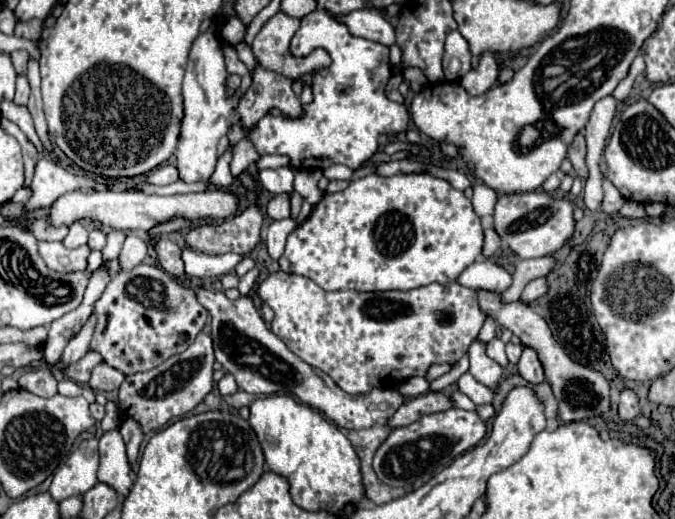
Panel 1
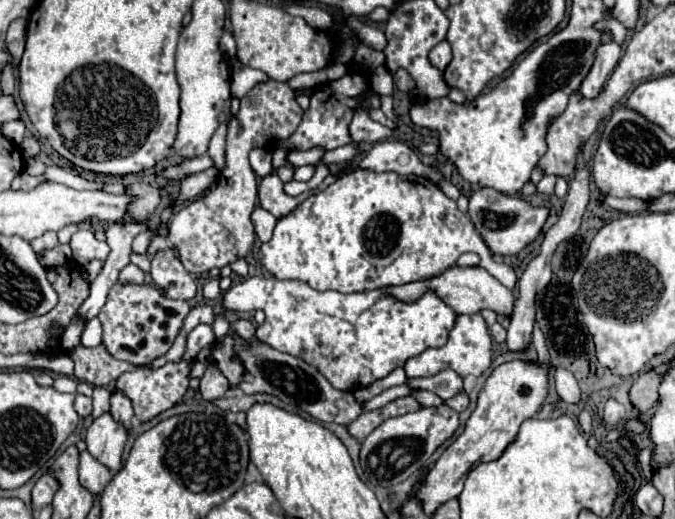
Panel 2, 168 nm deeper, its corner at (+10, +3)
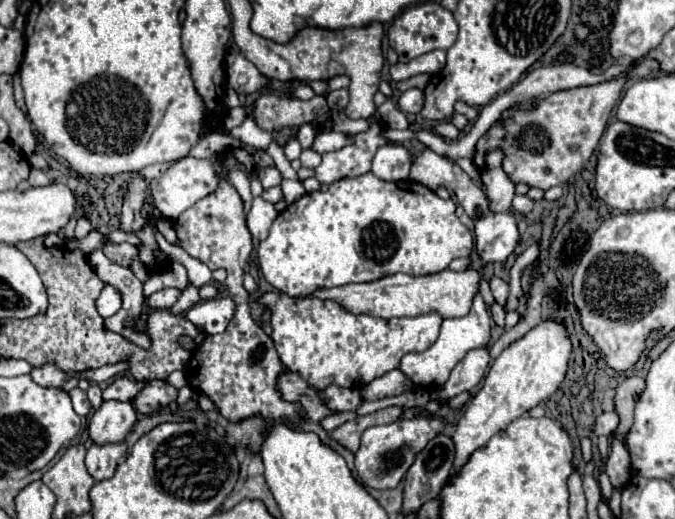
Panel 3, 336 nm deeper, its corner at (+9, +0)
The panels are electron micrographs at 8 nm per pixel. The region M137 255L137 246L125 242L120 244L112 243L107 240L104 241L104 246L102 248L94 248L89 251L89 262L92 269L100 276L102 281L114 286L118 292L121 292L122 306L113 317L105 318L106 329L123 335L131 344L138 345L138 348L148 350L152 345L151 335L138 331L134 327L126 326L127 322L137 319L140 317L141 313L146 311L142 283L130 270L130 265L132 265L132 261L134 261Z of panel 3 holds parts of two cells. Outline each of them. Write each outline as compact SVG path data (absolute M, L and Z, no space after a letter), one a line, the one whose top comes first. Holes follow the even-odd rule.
M104 241L102 247L104 255L111 263L120 265L122 267L130 268L132 261L138 255L138 248L130 243L112 243L110 241Z
M94 248L89 251L89 262L102 281L121 292L122 306L113 317L105 318L106 329L123 335L131 344L138 345L138 348L150 349L152 343L149 333L126 326L127 322L137 319L141 313L146 311L141 281L134 276L130 268L107 260L102 248Z

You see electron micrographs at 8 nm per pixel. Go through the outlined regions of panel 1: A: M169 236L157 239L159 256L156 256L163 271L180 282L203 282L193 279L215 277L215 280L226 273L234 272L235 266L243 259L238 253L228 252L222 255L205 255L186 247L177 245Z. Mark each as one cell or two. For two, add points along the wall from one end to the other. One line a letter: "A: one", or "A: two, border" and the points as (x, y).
A: two, border (183, 245), (180, 257), (183, 261), (184, 272), (190, 279)

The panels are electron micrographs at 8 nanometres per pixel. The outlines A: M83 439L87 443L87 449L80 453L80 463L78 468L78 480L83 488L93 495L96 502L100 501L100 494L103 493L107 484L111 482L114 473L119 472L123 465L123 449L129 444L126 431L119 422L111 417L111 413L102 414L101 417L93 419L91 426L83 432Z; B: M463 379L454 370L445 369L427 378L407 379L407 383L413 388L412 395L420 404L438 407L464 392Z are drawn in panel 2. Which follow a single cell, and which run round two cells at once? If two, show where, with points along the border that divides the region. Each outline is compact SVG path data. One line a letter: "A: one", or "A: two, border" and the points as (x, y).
A: two, border (85, 451), (100, 462), (114, 472)
B: two, border (413, 389), (419, 388), (433, 391), (444, 401)

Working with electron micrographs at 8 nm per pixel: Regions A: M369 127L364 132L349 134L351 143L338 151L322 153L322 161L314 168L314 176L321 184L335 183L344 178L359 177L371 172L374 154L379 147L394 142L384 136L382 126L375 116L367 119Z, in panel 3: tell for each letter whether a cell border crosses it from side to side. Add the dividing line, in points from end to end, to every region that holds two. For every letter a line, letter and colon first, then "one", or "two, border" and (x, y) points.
A: one

